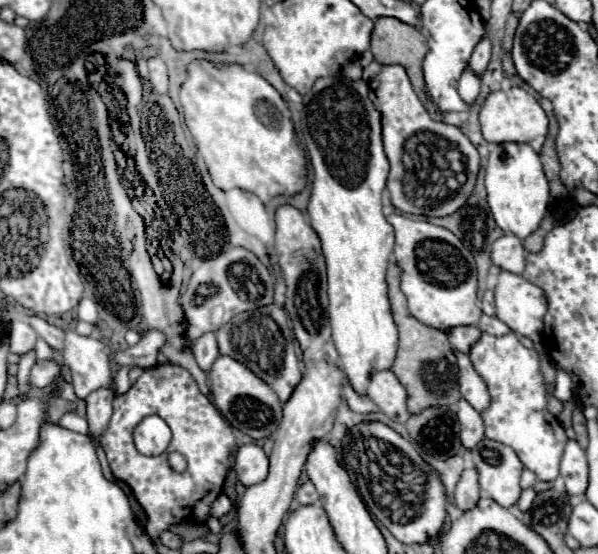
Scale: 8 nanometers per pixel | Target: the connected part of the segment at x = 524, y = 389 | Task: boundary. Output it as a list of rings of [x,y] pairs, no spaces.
[[[483,332],[471,346],[469,358],[477,374],[485,380],[491,396],[491,404],[481,412],[485,436],[511,446],[523,466],[535,472],[539,482],[553,482],[559,476],[559,460],[567,436],[559,420],[547,412],[547,394],[539,372],[537,352],[525,348],[513,332],[505,336],[491,336]]]

